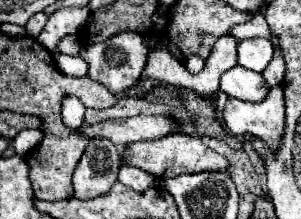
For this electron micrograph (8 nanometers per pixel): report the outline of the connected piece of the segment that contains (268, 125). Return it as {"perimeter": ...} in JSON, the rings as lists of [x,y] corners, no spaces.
{"perimeter":[[[280,86],[270,88],[262,102],[244,102],[228,98],[224,108],[226,128],[232,134],[250,132],[268,142],[276,150],[280,132],[284,128],[284,94]]]}

